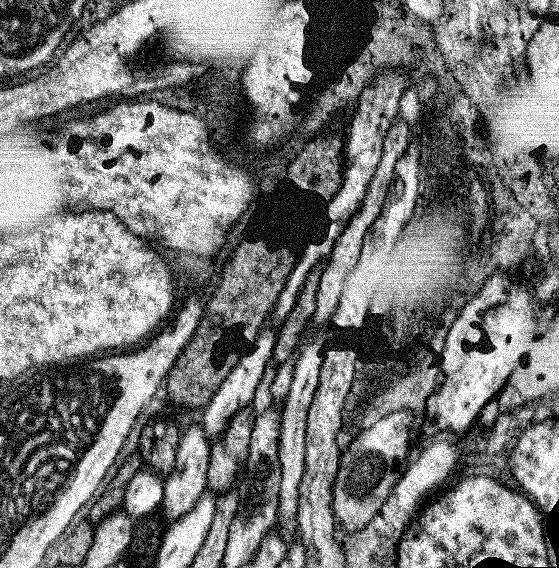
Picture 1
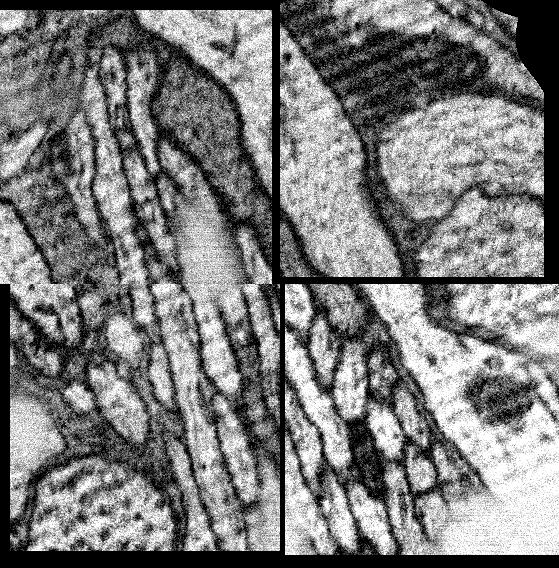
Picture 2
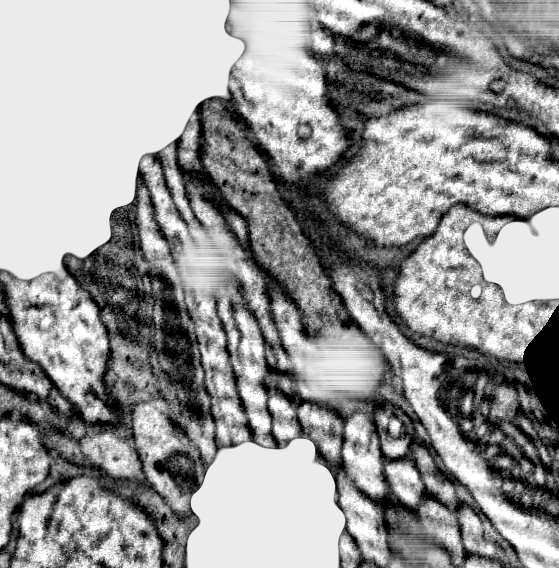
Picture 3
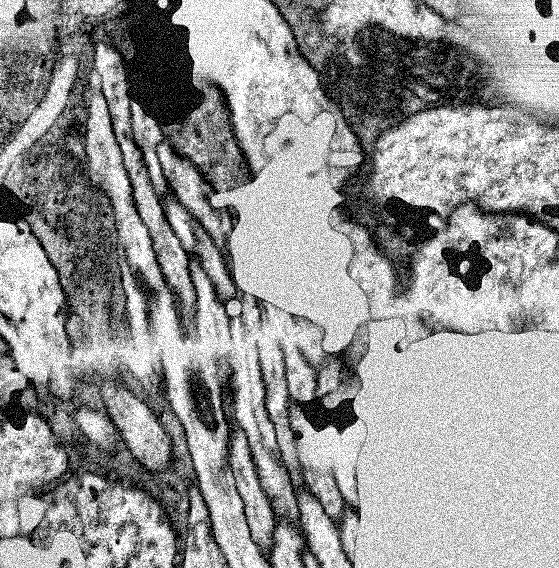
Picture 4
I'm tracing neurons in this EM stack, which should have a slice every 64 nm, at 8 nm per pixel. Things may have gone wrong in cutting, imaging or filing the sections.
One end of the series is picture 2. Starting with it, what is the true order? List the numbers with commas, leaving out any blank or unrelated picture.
2, 4, 3, 1

